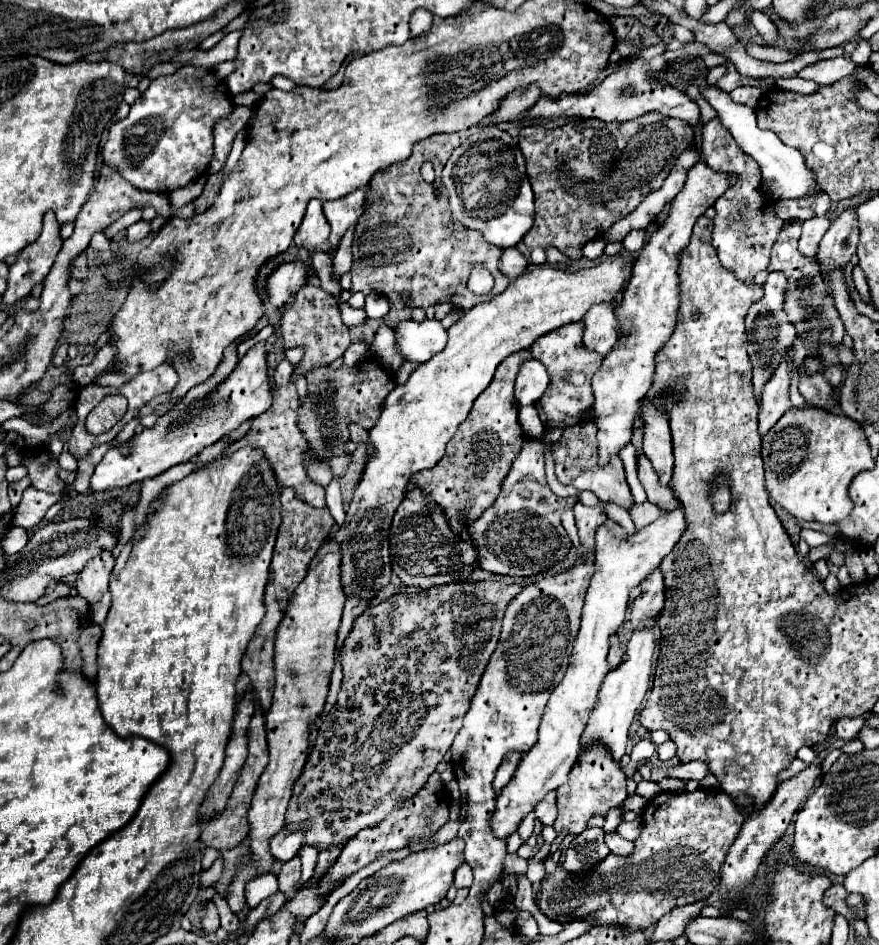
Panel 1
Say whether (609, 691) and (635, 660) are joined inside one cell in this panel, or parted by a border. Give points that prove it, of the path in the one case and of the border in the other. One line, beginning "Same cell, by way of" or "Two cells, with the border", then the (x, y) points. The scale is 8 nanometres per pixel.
Same cell, by way of (623, 676)

